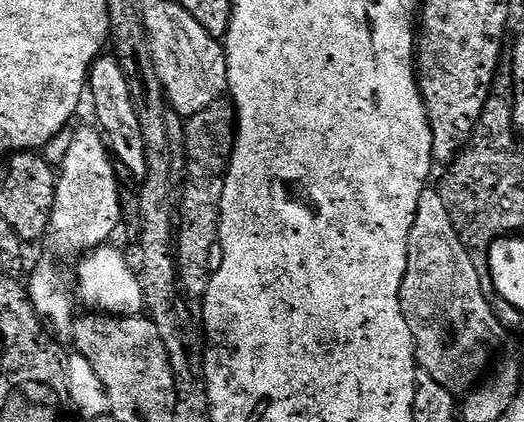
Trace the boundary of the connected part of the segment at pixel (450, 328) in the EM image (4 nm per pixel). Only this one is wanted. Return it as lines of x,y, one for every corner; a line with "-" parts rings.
425,188
418,199
418,211
408,240
408,262
400,288
400,306
412,332
417,366
453,395
471,390
481,380
480,372
488,365
488,344
498,330
496,312
490,307
488,294
482,291
480,279
474,263
470,263
466,247
462,247
462,239
458,239
458,231
454,231
454,223
450,223
446,203
442,203
435,188

